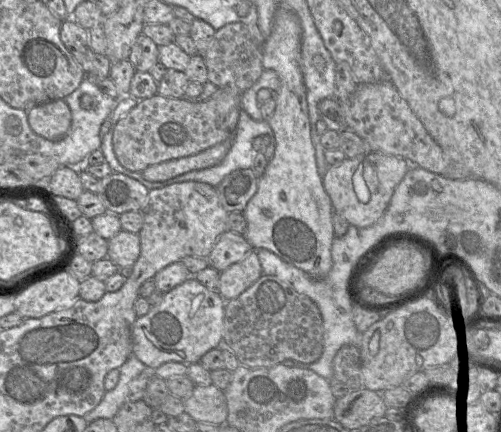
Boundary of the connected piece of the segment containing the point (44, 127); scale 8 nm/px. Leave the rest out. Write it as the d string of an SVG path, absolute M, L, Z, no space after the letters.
M64 99L48 101L27 111L28 123L39 136L58 141L69 131L71 111Z

